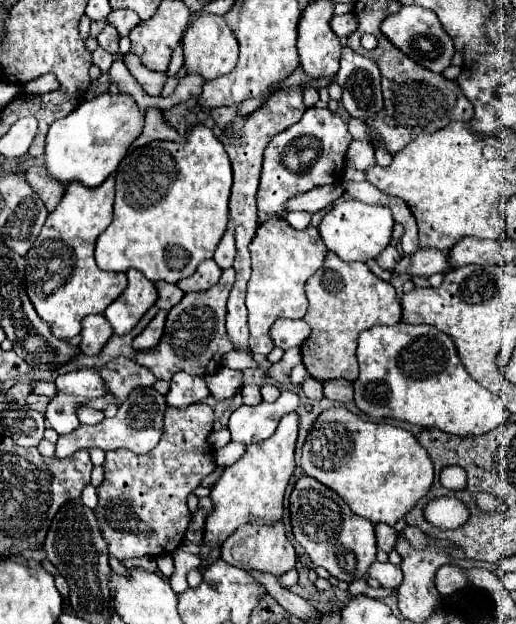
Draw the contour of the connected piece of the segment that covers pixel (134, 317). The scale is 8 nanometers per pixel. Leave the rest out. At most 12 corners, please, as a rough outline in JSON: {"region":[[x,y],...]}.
{"region":[[127,271],[127,289],[103,313],[127,335],[159,295],[143,273]]}

